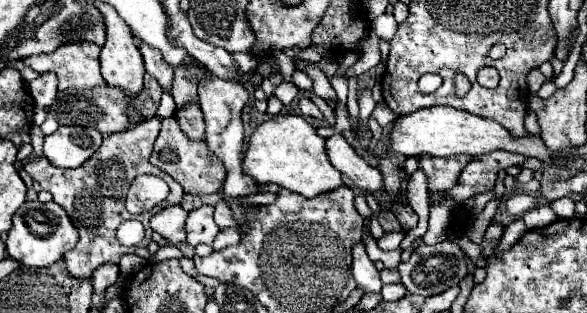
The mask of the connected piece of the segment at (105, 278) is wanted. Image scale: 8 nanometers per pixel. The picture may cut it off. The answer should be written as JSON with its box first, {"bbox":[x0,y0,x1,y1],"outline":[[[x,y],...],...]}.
{"bbox":[90,264,120,294],"outline":[[[104,264],[104,266],[100,266],[92,274],[92,278],[90,278],[90,282],[94,286],[94,292],[102,294],[110,284],[114,284],[118,280],[118,276],[120,276],[120,270],[118,270],[116,264]]]}

